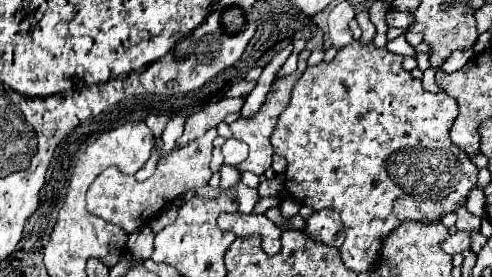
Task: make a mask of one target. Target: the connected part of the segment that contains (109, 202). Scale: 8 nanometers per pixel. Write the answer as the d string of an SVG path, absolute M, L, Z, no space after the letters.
M210 128L202 138L190 142L186 148L172 150L168 156L158 160L156 174L144 182L136 182L134 176L122 174L118 168L106 168L90 186L86 194L88 212L94 216L100 216L108 222L120 224L126 232L134 232L140 226L144 226L158 210L162 210L166 204L170 204L178 194L186 190L198 190L204 188L212 176L210 172L210 160L212 160L212 142L218 136L216 128Z

